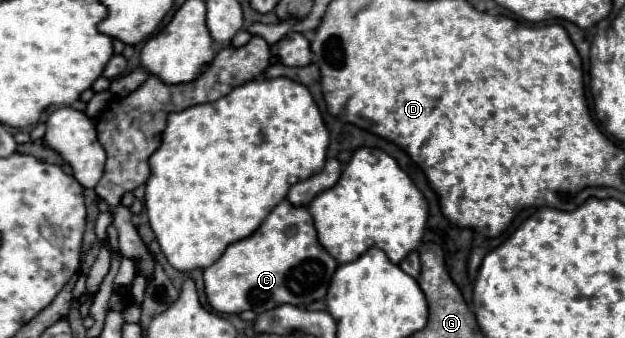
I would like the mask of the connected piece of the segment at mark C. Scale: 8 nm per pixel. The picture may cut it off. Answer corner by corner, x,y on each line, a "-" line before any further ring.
287,199
281,201
269,217
263,221
263,225
247,239
241,239
237,243
231,243
225,253
205,269
205,293
211,303
211,307
219,313
241,313
241,311
255,311
263,313
269,309
275,309
279,305
309,305
313,301
319,301
327,295
331,277
337,269
337,261
333,265
333,257
327,253
327,249
319,243
317,231
313,225
313,217
305,207
295,207

